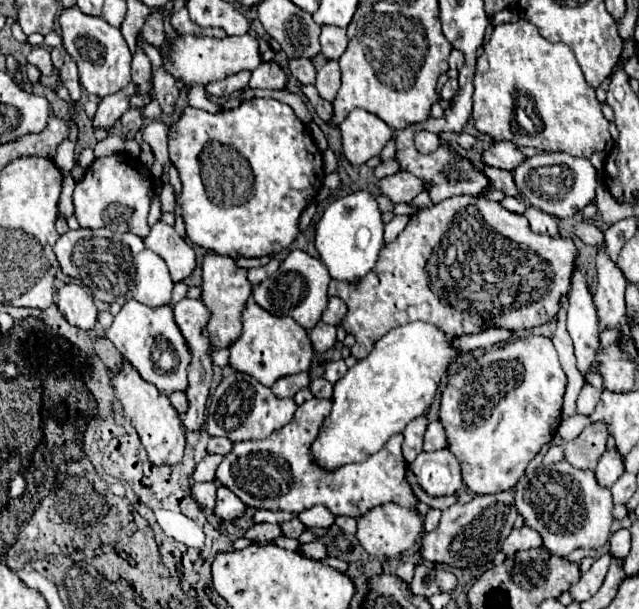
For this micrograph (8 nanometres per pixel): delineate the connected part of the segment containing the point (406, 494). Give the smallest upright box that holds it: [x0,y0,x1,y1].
[216,398,416,516]

